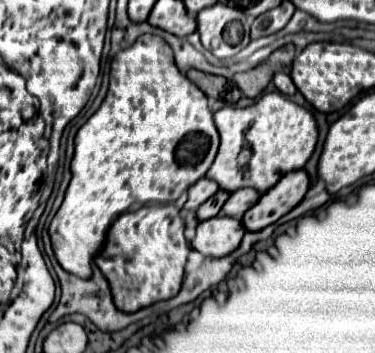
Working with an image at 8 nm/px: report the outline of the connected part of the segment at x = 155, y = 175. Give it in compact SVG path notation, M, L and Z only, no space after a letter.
M142 35L134 45L118 51L110 65L106 99L74 137L74 157L70 163L72 179L62 205L48 227L52 249L62 269L76 277L90 279L94 257L98 249L102 249L112 221L134 203L174 203L182 191L206 175L206 169L216 157L218 145L220 139L206 95L178 71L172 49L162 37Z

